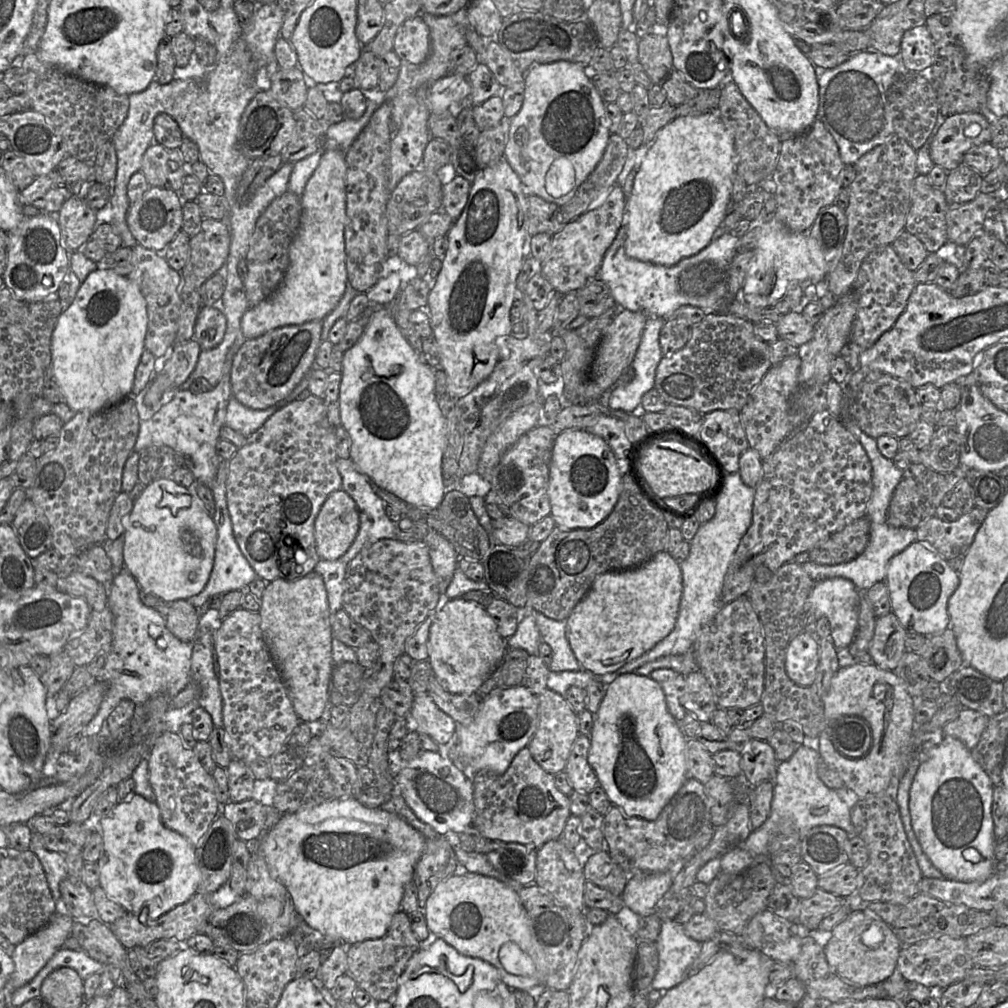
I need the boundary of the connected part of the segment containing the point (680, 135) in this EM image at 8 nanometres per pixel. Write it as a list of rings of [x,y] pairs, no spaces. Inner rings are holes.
[[[709,111],[700,115],[676,117],[659,130],[648,147],[648,152],[643,159],[636,174],[631,195],[626,200],[623,226],[626,229],[625,251],[628,257],[642,262],[662,266],[673,266],[684,258],[699,253],[711,243],[714,232],[726,215],[726,207],[731,199],[732,182],[736,173],[736,152],[734,140],[730,131],[722,121],[717,111]]]

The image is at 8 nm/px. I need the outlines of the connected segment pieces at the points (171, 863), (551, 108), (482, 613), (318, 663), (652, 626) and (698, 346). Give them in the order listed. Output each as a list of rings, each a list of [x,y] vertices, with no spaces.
[[[134,793],[128,799],[119,801],[108,815],[96,823],[93,822],[93,830],[99,831],[103,837],[103,849],[97,861],[100,886],[112,901],[121,905],[127,912],[157,919],[176,906],[186,903],[197,893],[200,870],[196,861],[195,846],[163,824],[156,802],[150,802]]]
[[[556,61],[546,64],[533,65],[524,77],[524,100],[519,112],[510,119],[509,134],[506,147],[504,150],[504,157],[518,175],[525,190],[528,194],[536,195],[547,202],[554,203],[558,206],[564,206],[575,195],[579,186],[586,180],[589,174],[595,169],[597,164],[602,159],[605,149],[610,137],[609,131],[609,117],[606,112],[606,103],[602,100],[596,87],[590,79],[590,71],[587,67],[571,61]]]
[[[461,597],[449,599],[437,612],[427,641],[428,662],[441,687],[451,694],[477,693],[502,663],[506,643],[492,617],[480,604]]]
[[[311,571],[300,579],[266,582],[260,599],[261,631],[272,660],[302,722],[328,722],[331,681],[332,628],[327,591],[322,576]]]
[[[666,550],[658,552],[640,566],[599,575],[565,620],[567,640],[582,669],[594,676],[614,673],[651,650],[673,630],[682,589],[680,564]]]
[[[726,312],[709,313],[691,328],[690,338],[682,349],[663,356],[656,369],[653,389],[667,405],[686,407],[702,415],[714,410],[739,412],[751,391],[771,367],[769,344],[756,336],[754,323]]]

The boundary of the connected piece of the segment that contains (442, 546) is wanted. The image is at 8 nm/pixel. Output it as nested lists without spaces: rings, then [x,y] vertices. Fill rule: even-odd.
[[[430,530],[425,539],[429,548],[430,559],[437,578],[440,595],[444,595],[455,570],[458,568],[459,556],[451,543],[442,535]]]

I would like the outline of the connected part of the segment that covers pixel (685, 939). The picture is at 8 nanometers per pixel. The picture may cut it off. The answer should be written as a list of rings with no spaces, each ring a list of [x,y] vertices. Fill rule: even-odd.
[[[674,919],[663,920],[656,940],[658,949],[658,967],[651,983],[651,989],[668,990],[682,982],[688,975],[688,969],[698,957],[701,943],[686,935],[683,925]]]

